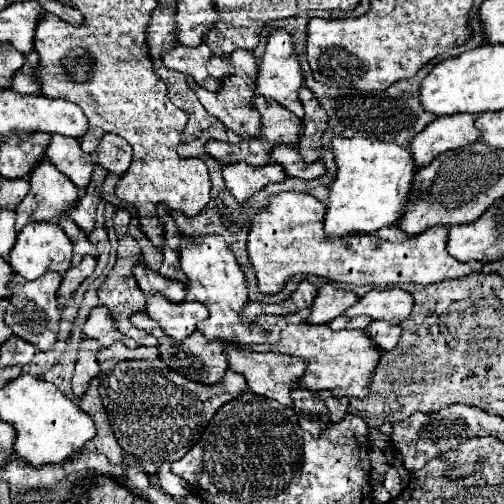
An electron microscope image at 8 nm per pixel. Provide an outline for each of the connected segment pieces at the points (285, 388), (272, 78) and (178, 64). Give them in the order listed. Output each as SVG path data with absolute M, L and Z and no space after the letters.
M226 348L224 356L230 362L230 368L238 374L242 374L246 378L246 386L248 390L266 396L266 398L274 398L280 404L292 406L290 404L290 388L298 386L298 376L302 376L302 370L306 368L306 364L302 364L302 360L294 358L294 356L286 356L286 354L278 354L278 352L262 352L262 354L254 354L254 352L246 352L246 350L236 350L236 348Z
M272 30L268 34L268 42L266 42L266 50L264 56L260 58L258 64L258 76L254 80L254 92L264 96L264 98L272 98L278 104L282 104L284 108L288 108L292 114L296 114L298 118L304 116L300 98L298 98L298 88L302 86L302 68L298 64L298 56L294 52L294 44L290 40L290 34L286 34L286 30Z
M202 42L196 48L186 48L186 46L174 44L172 48L162 52L162 62L164 62L166 68L178 70L178 72L182 72L186 76L194 76L194 80L198 84L214 90L214 88L218 88L220 82L206 72L204 62L208 58L210 58L210 48L208 48L206 42Z

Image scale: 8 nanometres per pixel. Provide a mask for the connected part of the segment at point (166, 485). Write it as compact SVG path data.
M164 462L164 464L160 466L156 478L158 478L160 488L166 490L166 492L168 492L170 496L174 496L174 498L184 498L186 494L190 494L186 482L170 470L170 464L168 464L168 462Z

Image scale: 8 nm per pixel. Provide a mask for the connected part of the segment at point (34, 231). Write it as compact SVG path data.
M30 222L22 228L22 232L16 238L16 244L10 252L10 266L16 274L20 274L26 280L36 280L42 274L54 270L54 272L66 272L70 268L72 260L72 242L64 234L64 230L58 224L52 222Z

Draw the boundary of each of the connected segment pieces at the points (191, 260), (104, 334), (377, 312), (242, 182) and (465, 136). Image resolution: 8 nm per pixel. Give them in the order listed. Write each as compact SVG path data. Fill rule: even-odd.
M180 234L180 268L186 274L186 296L202 302L210 316L202 322L200 330L206 332L206 338L224 338L220 342L244 342L244 344L260 344L266 342L266 336L262 328L254 322L248 322L240 316L240 308L248 300L246 280L240 270L240 264L236 262L232 250L222 240L222 236L216 234L204 234L204 236L188 236Z
M96 306L96 308L90 310L90 316L88 316L86 324L84 324L84 334L98 340L102 348L114 344L116 340L124 342L128 348L138 346L132 338L126 338L122 332L118 332L114 328L114 320L110 318L110 312L104 306Z
M400 288L388 290L370 290L362 296L352 308L344 312L348 318L356 316L370 316L372 320L386 320L390 324L400 324L406 316L410 316L412 296Z
M226 164L222 166L222 176L226 182L226 188L234 194L238 202L248 200L252 194L256 194L260 188L264 188L268 182L280 182L286 178L280 164L266 164L266 166L250 166L250 164Z
M446 116L446 120L434 120L410 142L410 154L418 168L430 164L438 154L454 150L478 140L474 132L476 116Z

